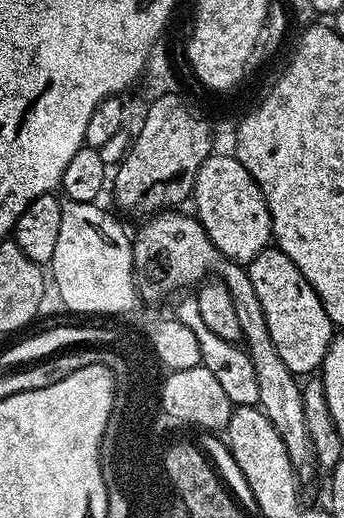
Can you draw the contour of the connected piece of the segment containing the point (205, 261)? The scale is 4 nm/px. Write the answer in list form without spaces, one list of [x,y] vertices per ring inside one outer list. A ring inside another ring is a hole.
[[[162,210],[142,224],[145,225],[132,237],[133,272],[140,299],[145,304],[157,304],[168,296],[176,297],[189,290],[189,287],[192,289],[200,285],[206,278],[224,282],[227,290],[231,290],[235,314],[239,314],[243,347],[259,378],[259,407],[287,446],[287,454],[298,477],[302,481],[311,479],[315,469],[315,453],[307,434],[307,422],[303,419],[301,384],[298,377],[287,370],[283,358],[279,358],[279,350],[275,350],[275,342],[271,342],[271,330],[267,330],[267,318],[263,318],[263,306],[255,294],[255,286],[251,286],[248,271],[234,260],[226,258],[213,245],[196,215],[184,216],[181,210]]]

